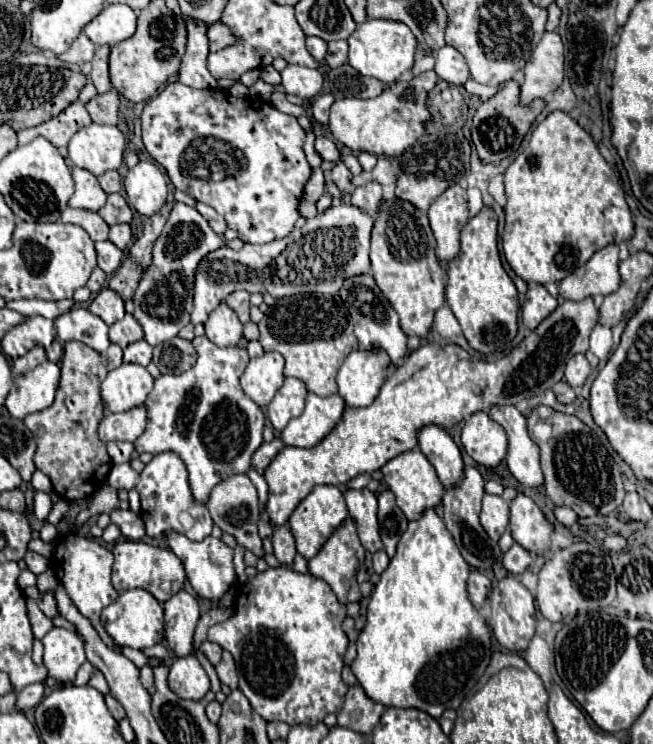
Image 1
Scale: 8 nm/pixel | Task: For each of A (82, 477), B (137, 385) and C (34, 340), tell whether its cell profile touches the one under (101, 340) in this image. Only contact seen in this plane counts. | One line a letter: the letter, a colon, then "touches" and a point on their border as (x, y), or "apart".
A: touches (86, 344)
B: apart
C: touches (54, 328)

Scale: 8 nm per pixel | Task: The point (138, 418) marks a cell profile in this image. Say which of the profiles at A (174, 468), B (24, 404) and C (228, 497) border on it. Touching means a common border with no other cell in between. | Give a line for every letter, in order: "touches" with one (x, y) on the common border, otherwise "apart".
A: apart
B: apart
C: apart

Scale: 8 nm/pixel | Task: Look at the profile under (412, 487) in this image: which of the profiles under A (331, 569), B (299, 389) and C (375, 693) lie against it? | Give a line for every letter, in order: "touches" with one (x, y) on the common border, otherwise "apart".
A: apart
B: apart
C: touches (422, 514)

